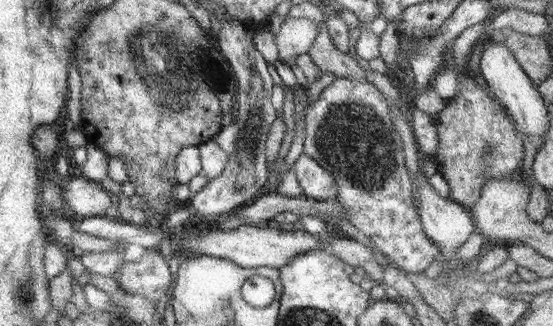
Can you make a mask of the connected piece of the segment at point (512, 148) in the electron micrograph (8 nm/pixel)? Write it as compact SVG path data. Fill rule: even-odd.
M466 74L458 78L458 92L448 98L444 108L436 118L438 138L440 145L436 151L436 159L433 161L438 166L442 176L448 181L451 188L450 197L453 201L463 206L473 205L480 196L483 184L488 178L511 178L519 176L524 159L523 137L517 132L507 111L496 99L488 96L473 78L473 75Z

